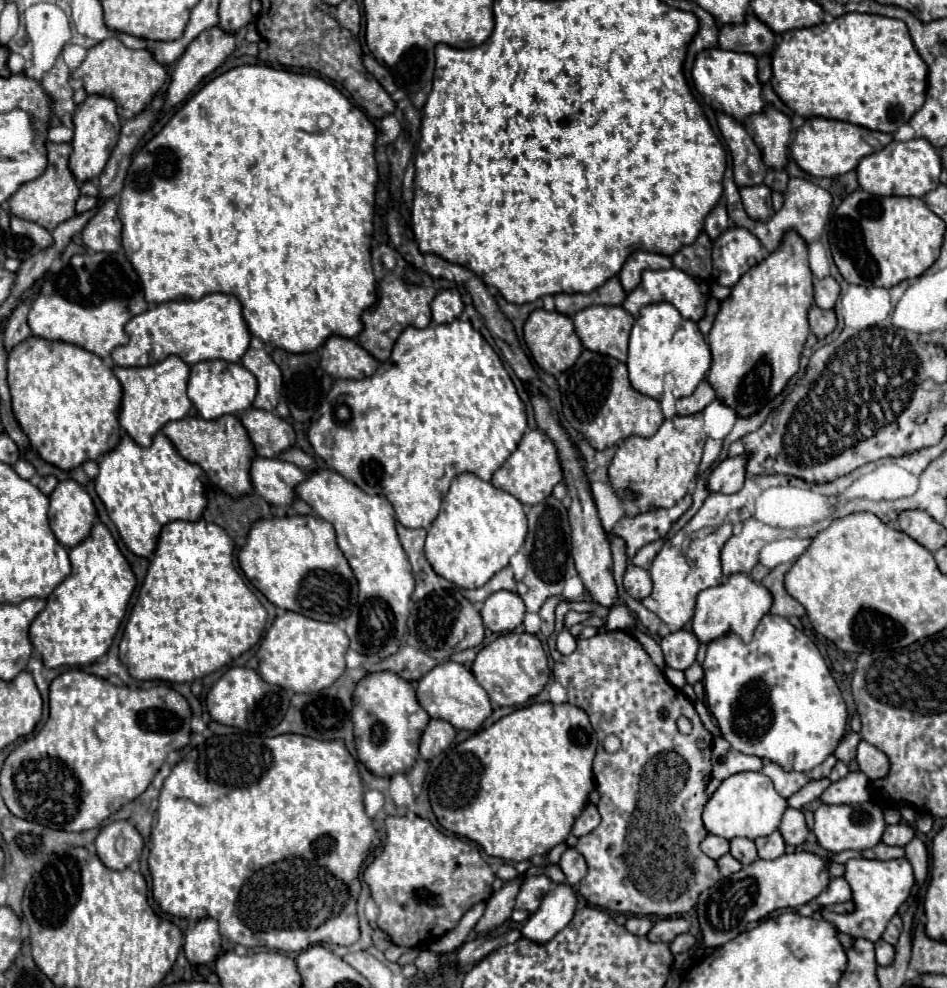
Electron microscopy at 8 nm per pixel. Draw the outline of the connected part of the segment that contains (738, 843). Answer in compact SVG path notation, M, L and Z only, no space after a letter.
M734 837L730 841L730 855L734 859L738 859L742 865L750 865L752 861L756 861L756 845L750 839L742 839L742 837Z

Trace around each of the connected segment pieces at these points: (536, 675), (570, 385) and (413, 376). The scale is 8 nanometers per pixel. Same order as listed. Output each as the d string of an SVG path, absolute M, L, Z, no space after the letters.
M506 633L490 645L482 647L474 659L472 673L476 681L486 689L488 697L500 707L524 705L530 697L538 695L544 689L550 677L544 647L538 637L530 633Z
M584 349L578 361L558 377L562 393L562 415L580 431L594 449L602 451L630 435L650 437L664 421L660 403L632 389L626 363Z
M454 319L452 323L432 323L424 329L406 327L392 355L378 365L374 375L362 381L334 381L326 401L314 413L308 439L328 469L338 471L368 495L382 493L392 503L396 519L404 527L428 529L438 515L452 479L458 473L470 471L490 481L494 471L516 449L526 427L526 407L500 357L468 319Z

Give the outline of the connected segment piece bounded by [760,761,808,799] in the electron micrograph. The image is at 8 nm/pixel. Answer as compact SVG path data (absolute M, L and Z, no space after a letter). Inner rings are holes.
M764 761L764 767L760 771L766 773L766 777L772 779L778 795L782 795L784 799L794 795L796 791L800 791L808 783L808 777L804 773L794 773L794 771L788 773L788 771L784 771L780 765L776 765L772 761Z

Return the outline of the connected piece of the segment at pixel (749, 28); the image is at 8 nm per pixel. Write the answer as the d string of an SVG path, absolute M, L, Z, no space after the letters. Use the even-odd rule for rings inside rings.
M746 15L744 23L722 25L718 39L722 49L752 53L758 57L770 53L770 47L774 45L774 31L768 25L762 25L758 17Z

